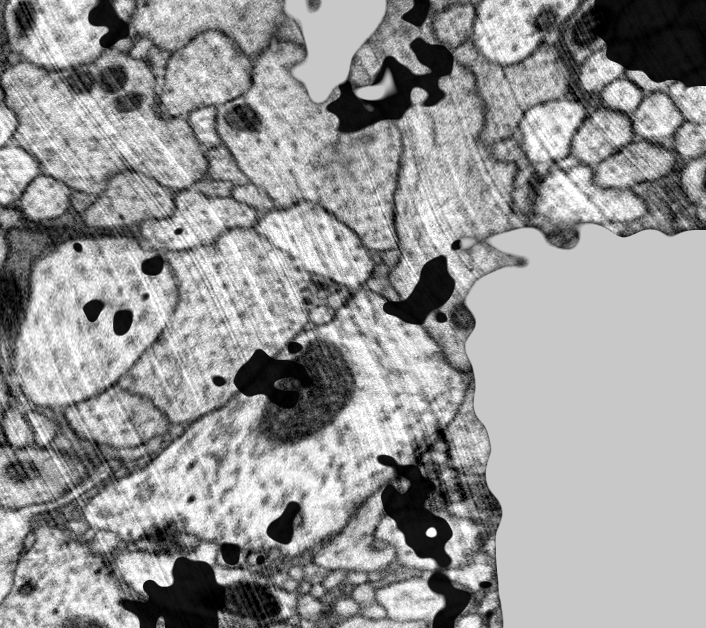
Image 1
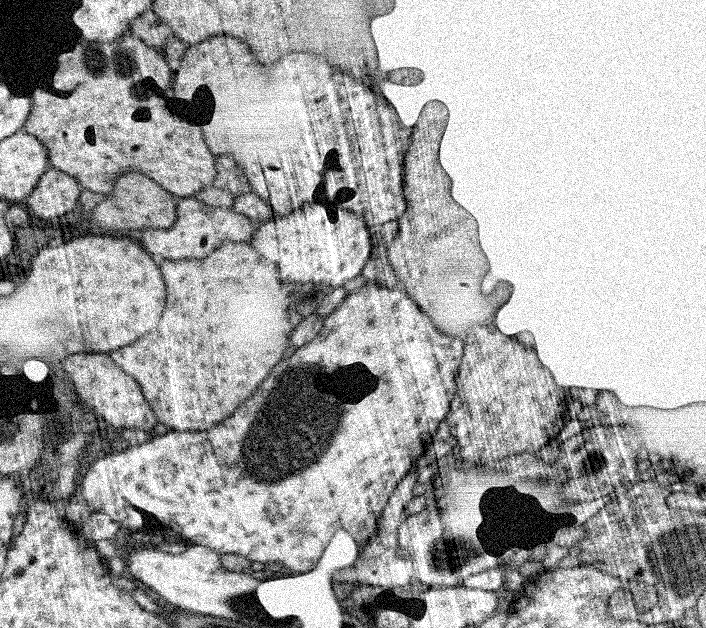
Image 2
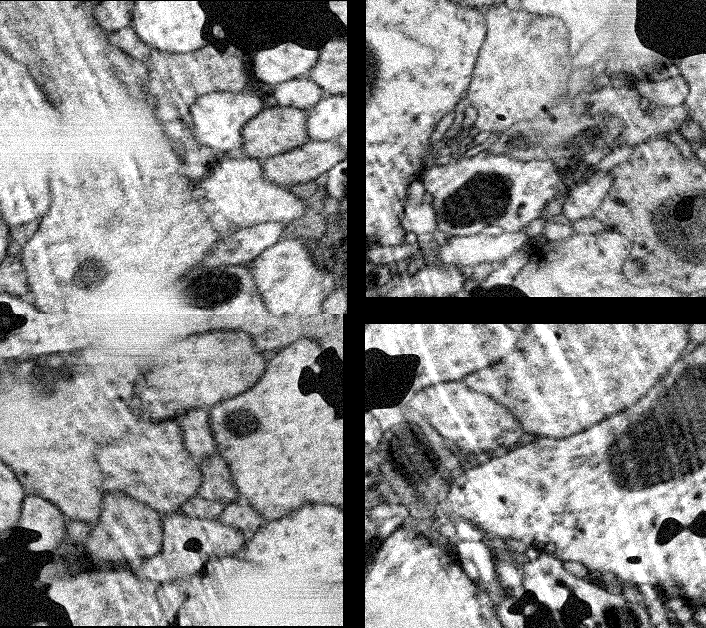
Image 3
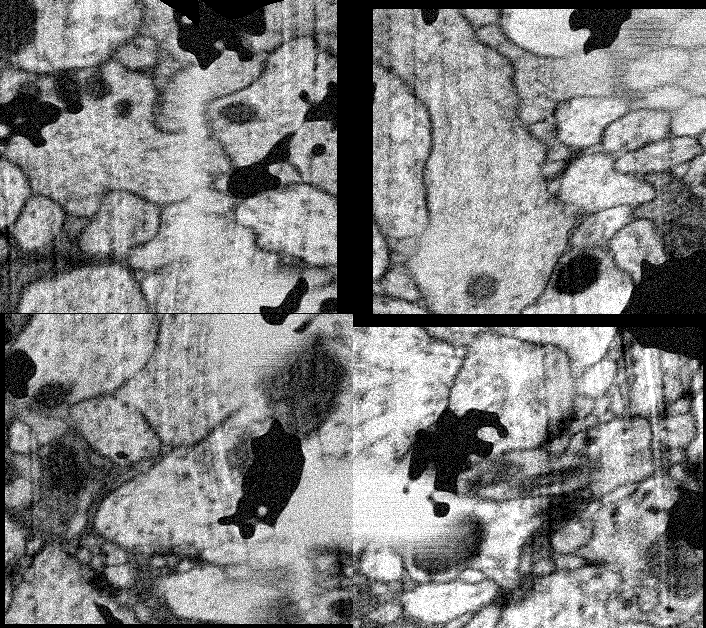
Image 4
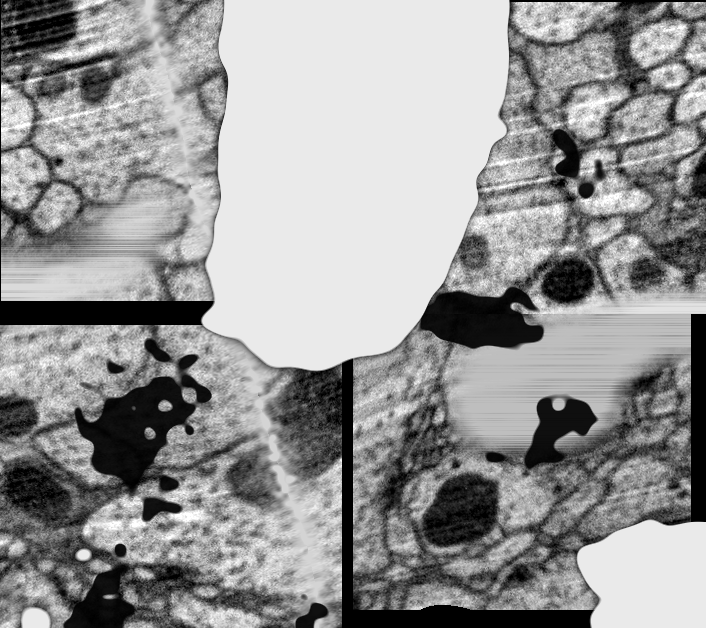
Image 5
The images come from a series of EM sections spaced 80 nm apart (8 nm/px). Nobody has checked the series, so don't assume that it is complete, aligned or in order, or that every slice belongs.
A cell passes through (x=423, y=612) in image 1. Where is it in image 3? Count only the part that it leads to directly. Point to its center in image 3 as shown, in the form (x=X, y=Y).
(x=460, y=251)

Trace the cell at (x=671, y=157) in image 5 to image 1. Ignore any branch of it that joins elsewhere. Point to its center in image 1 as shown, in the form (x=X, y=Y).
(x=647, y=160)

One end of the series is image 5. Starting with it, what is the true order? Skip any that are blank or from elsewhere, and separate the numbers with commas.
5, 3, 4, 2, 1

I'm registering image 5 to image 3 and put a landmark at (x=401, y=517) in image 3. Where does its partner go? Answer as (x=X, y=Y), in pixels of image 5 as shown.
(x=25, y=546)

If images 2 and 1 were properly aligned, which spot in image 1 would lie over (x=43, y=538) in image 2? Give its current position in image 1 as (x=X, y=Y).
(x=51, y=556)

